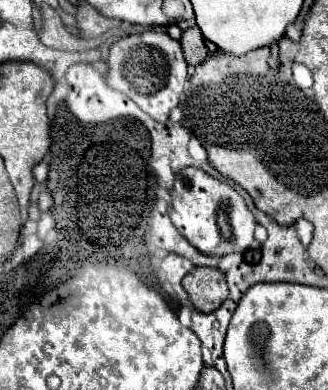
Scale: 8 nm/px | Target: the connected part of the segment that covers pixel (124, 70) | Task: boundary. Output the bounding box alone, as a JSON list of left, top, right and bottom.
[105,28,189,122]

